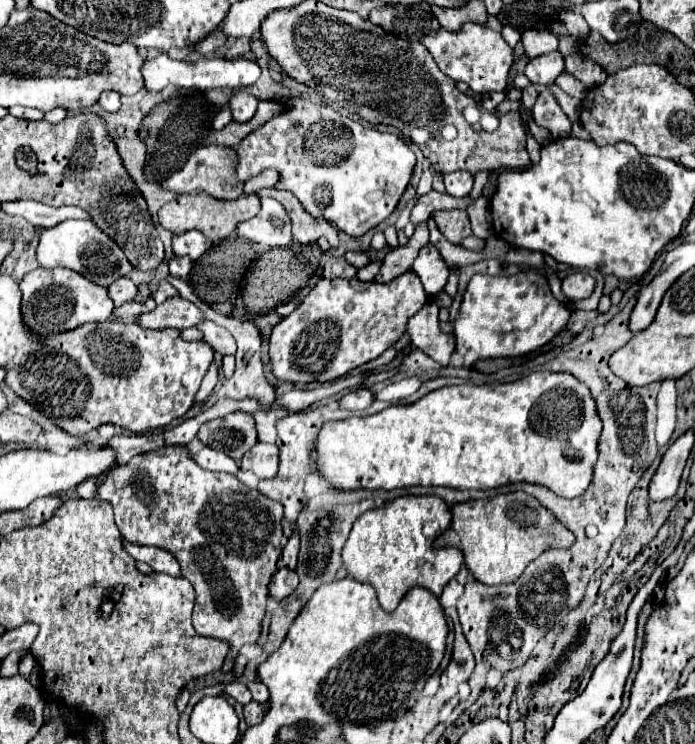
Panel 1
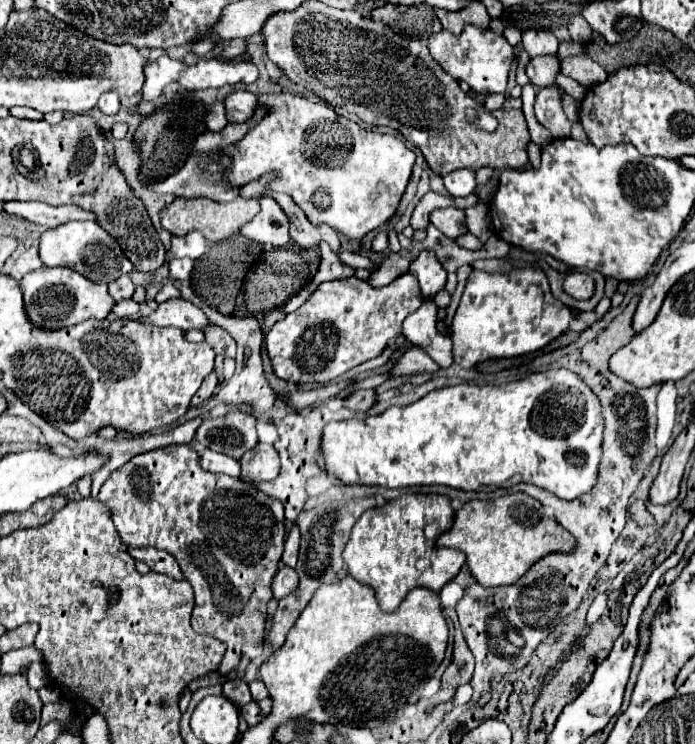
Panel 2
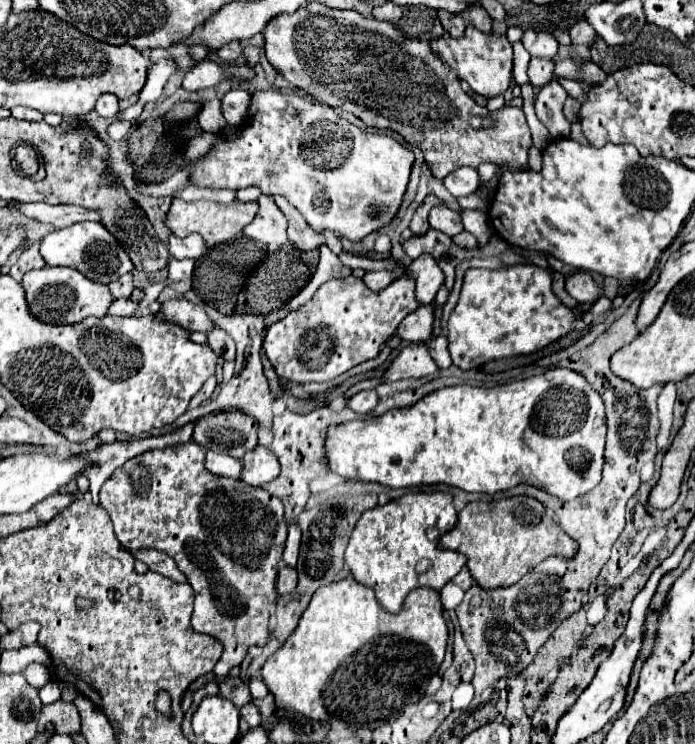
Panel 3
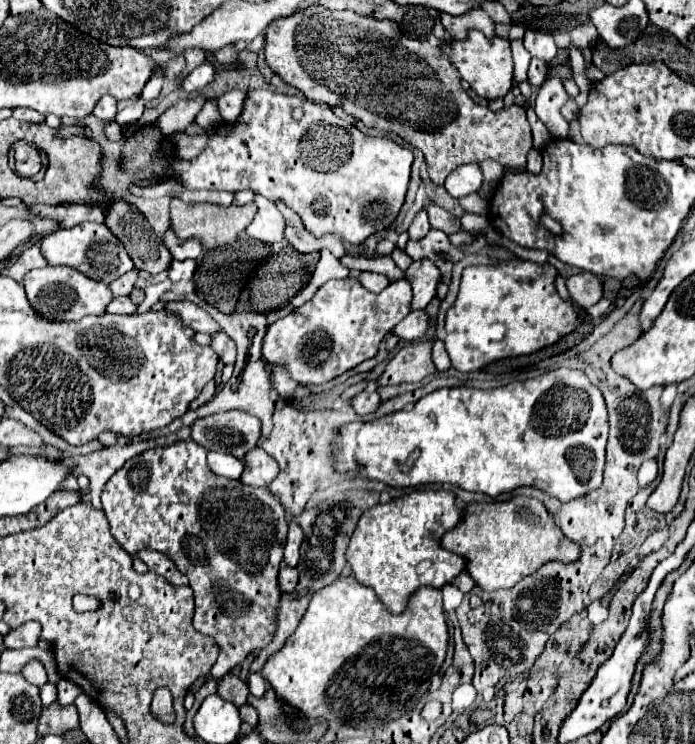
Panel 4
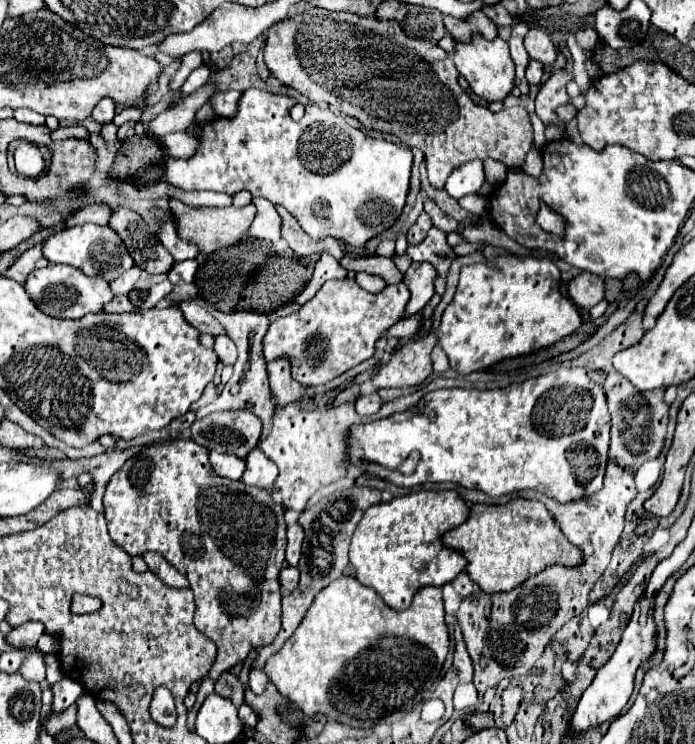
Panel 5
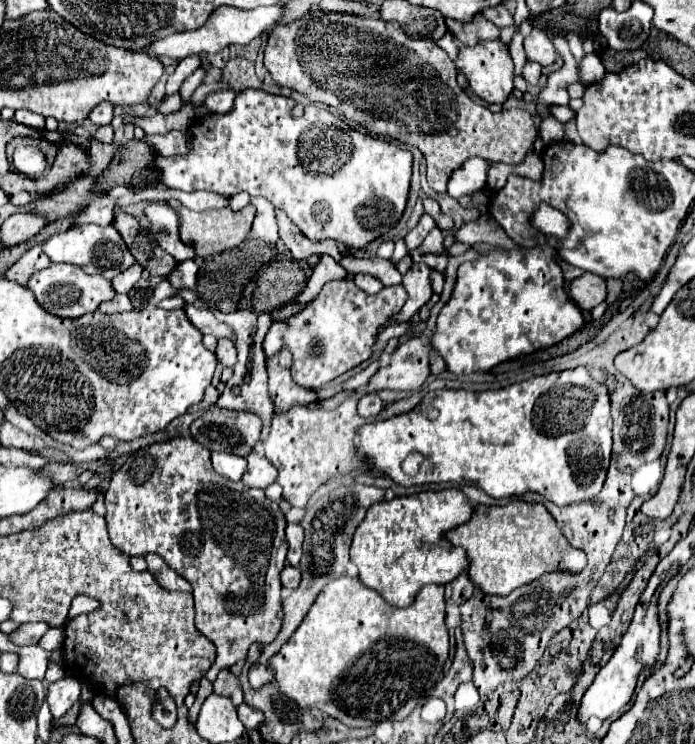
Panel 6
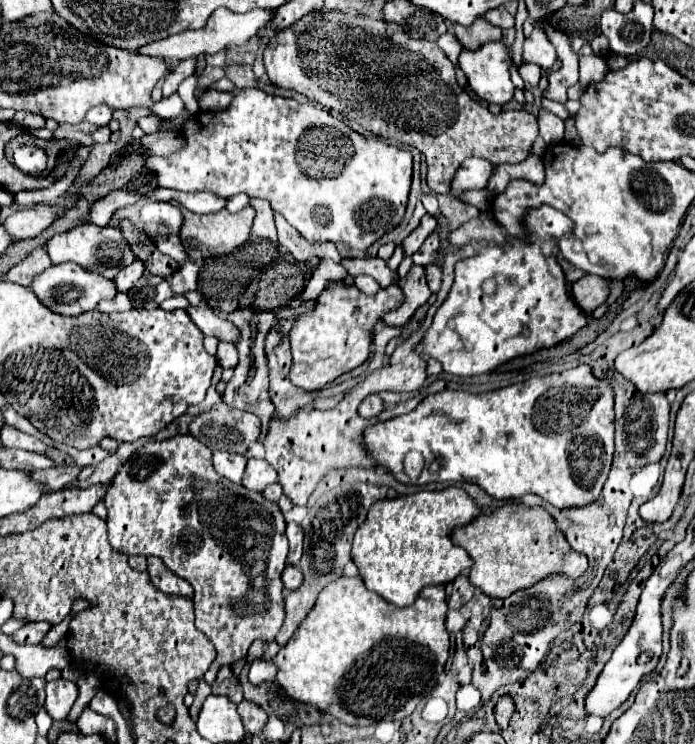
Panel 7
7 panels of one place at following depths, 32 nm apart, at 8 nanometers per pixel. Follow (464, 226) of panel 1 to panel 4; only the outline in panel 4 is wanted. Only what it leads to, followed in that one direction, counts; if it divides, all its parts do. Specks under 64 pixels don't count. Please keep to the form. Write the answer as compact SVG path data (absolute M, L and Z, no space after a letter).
M426 202L426 212L428 212L428 218L430 218L430 224L432 228L438 228L446 234L452 234L452 232L460 232L460 220L454 218L450 212L442 210L440 206L436 206L434 202Z

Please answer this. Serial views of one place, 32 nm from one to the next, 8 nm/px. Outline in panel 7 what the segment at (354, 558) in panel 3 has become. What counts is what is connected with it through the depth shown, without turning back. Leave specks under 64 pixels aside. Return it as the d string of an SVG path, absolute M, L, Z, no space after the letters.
M456 486L438 492L416 492L378 500L360 524L352 544L352 560L368 590L394 606L410 606L424 586L448 584L472 568L472 558L452 544L452 532L478 516L478 504Z

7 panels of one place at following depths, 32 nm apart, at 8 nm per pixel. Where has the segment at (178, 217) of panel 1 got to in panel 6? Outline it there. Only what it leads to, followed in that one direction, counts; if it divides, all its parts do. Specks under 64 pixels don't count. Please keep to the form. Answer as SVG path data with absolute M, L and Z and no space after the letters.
M170 200L168 202L172 208L178 208L178 212L182 212L182 228L180 228L180 238L184 244L192 246L196 252L196 258L204 258L204 256L212 256L212 254L220 254L226 250L236 248L238 244L242 244L250 232L256 208L252 204L248 204L246 208L232 212L230 208L220 208L220 210L208 210L208 212L192 212L188 208L184 208L178 200Z

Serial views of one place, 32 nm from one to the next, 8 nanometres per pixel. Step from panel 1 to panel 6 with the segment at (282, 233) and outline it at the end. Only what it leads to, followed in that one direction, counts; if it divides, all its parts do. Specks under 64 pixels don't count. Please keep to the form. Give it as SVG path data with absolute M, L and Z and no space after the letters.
M252 198L250 204L254 204L254 208L256 208L256 218L254 218L250 236L278 242L278 226L276 226L274 206L266 198Z

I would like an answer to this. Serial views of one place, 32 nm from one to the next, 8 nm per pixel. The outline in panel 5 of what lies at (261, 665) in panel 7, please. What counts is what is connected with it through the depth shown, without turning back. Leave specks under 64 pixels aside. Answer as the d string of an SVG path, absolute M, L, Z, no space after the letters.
M252 668L252 670L250 670L250 688L252 688L256 694L260 694L268 682L270 682L270 678L268 678L268 674L264 672L264 668Z

